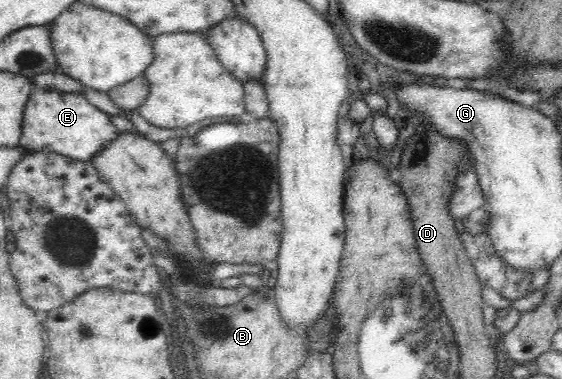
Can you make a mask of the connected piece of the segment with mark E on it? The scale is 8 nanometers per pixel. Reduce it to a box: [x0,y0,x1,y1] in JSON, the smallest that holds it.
[18,88,119,161]

